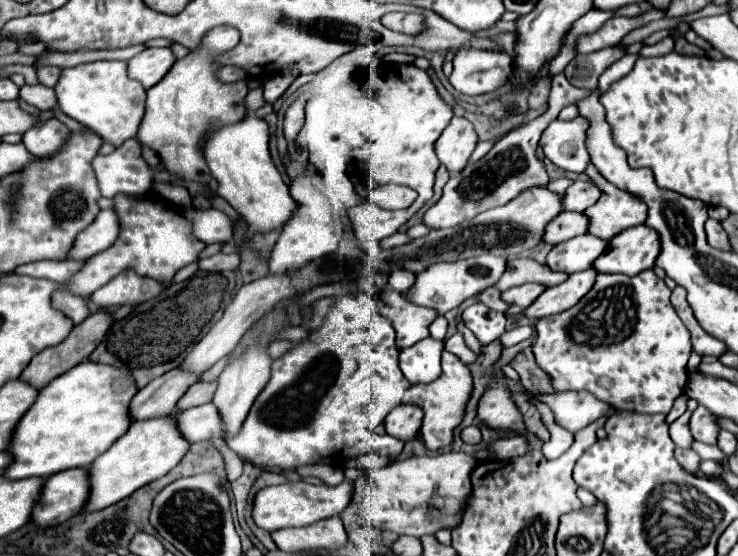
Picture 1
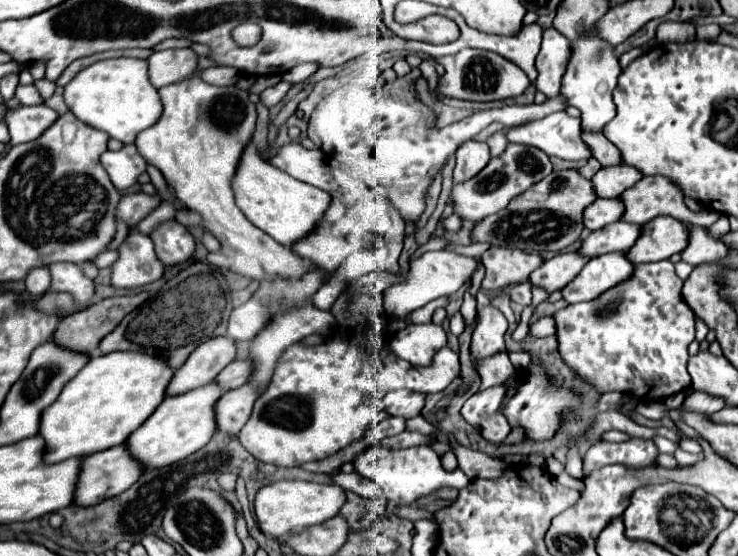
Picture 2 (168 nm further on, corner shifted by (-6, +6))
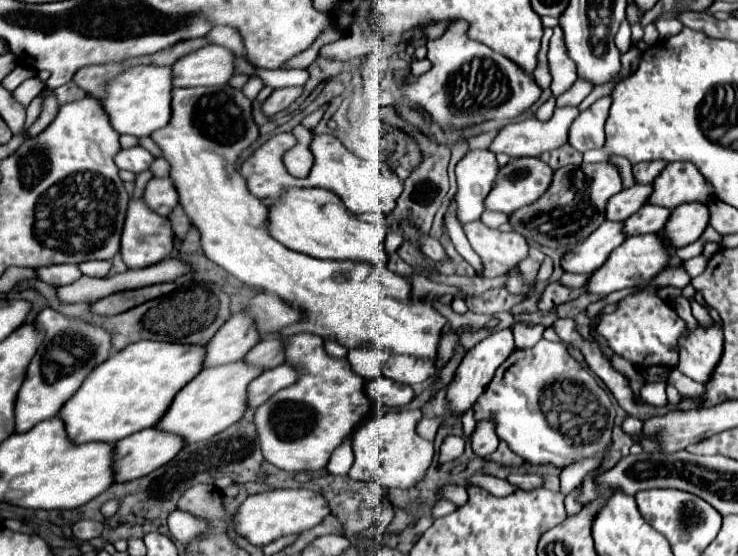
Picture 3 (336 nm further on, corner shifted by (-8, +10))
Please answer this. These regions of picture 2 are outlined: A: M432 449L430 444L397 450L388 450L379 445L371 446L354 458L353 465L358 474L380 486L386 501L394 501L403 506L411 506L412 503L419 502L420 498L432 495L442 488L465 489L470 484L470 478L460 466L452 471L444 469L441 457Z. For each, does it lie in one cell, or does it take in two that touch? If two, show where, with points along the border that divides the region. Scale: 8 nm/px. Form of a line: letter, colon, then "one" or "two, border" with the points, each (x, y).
A: one

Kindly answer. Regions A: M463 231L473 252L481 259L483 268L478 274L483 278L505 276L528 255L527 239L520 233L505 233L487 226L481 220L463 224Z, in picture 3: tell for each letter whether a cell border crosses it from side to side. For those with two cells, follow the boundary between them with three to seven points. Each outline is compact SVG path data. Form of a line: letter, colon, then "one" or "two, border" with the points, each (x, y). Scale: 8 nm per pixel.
A: one

